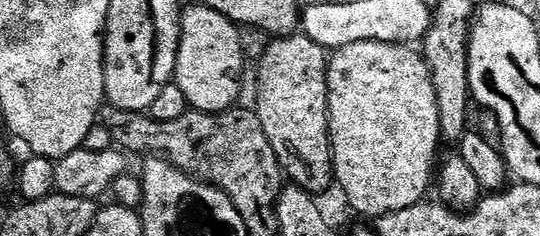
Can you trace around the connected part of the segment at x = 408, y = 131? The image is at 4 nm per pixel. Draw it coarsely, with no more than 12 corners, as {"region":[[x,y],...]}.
{"region":[[423,54],[328,60],[334,179],[360,215],[421,202],[441,146]]}

